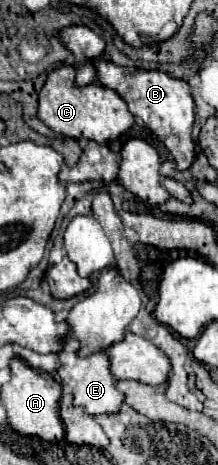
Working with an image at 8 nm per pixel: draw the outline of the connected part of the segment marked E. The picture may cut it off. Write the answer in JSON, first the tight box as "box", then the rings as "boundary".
{"box":[60,337,124,415],"boundary":[[[72,337],[64,341],[64,351],[60,353],[62,369],[60,379],[62,381],[74,381],[74,405],[82,407],[88,415],[112,415],[120,411],[120,405],[124,403],[124,393],[116,389],[116,377],[112,377],[110,361],[106,353],[96,353],[92,357],[78,357],[80,343]]]}

